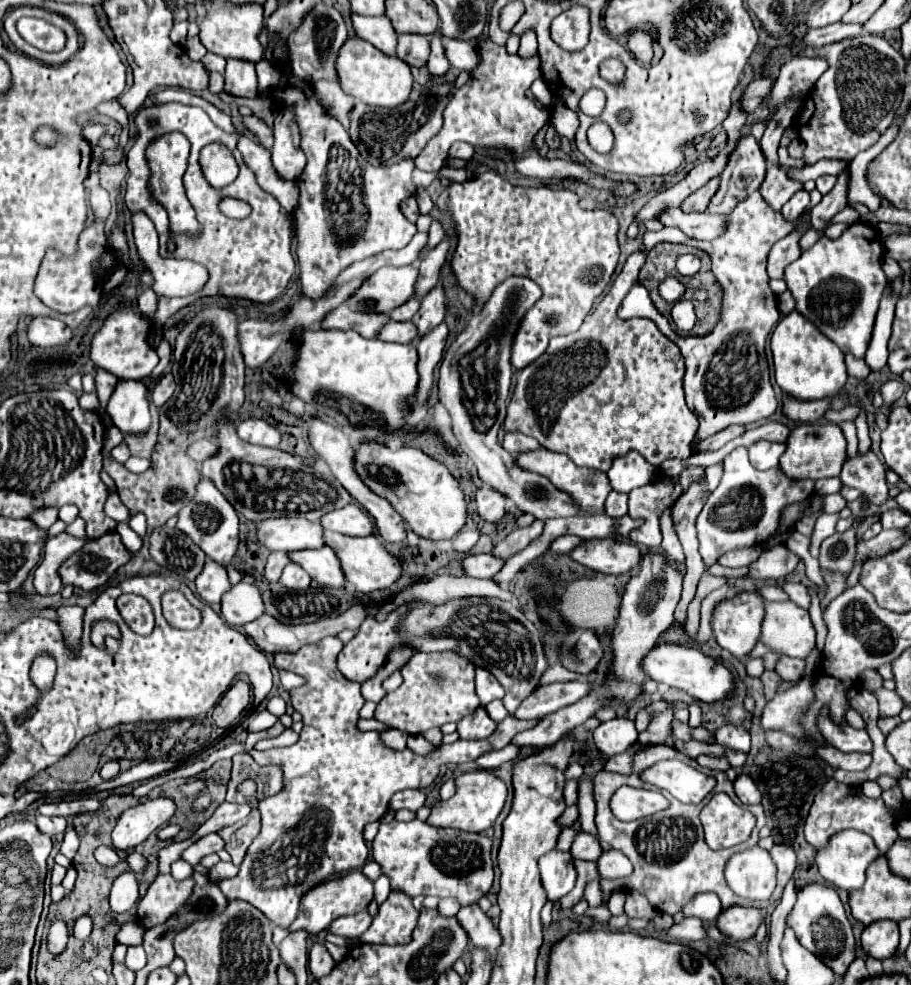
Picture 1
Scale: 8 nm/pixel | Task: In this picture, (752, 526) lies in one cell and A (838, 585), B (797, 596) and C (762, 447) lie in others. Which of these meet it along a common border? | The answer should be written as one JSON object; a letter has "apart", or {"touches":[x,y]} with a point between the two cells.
{"A":"apart","B":"apart","C":{"touches":[754,466]}}

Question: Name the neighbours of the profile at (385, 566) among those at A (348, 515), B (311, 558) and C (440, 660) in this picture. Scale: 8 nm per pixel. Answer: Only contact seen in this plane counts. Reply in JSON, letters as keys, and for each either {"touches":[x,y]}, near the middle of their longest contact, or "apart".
{"A":{"touches":[348,534]},"B":{"touches":[339,561]},"C":"apart"}

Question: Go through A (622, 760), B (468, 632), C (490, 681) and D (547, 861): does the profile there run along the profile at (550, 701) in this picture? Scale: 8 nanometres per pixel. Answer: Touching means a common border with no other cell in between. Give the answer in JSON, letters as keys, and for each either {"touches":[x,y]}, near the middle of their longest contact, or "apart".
{"A":"apart","B":{"touches":[523,699]},"C":"apart","D":"apart"}

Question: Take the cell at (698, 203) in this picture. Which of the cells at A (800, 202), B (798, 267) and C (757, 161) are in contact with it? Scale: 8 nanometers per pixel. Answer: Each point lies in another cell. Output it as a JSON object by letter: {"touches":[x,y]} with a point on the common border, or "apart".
{"A":"apart","B":"apart","C":{"touches":[713,194]}}

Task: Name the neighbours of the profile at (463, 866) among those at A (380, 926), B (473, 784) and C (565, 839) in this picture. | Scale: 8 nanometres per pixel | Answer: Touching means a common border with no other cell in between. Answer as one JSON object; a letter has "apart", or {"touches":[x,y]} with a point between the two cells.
{"A":{"touches":[402,891]},"B":{"touches":[454,827]},"C":"apart"}

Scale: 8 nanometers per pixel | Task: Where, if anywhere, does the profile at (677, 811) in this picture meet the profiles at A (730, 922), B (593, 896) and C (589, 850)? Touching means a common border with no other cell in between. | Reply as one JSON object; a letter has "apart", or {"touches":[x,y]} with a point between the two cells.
{"A":{"touches":[733,906]},"B":{"touches":[602,891]},"C":{"touches":[600,844]}}

